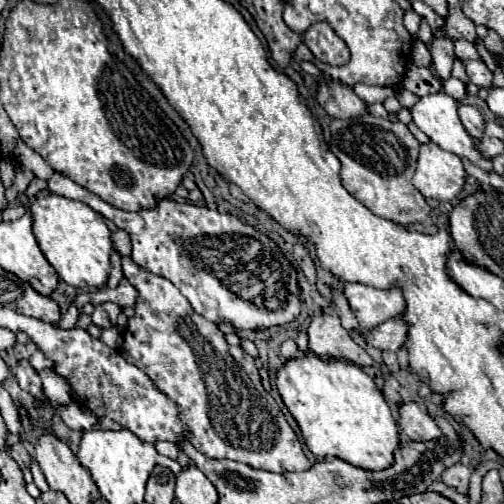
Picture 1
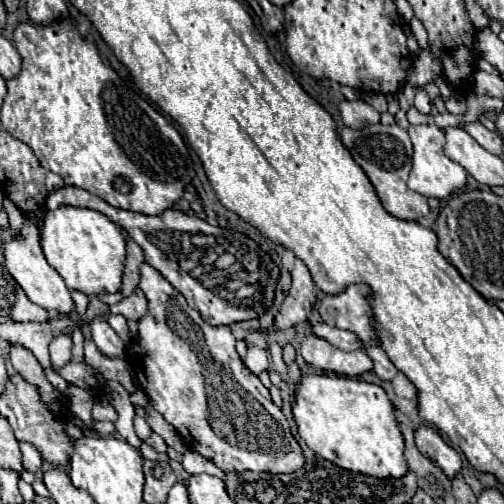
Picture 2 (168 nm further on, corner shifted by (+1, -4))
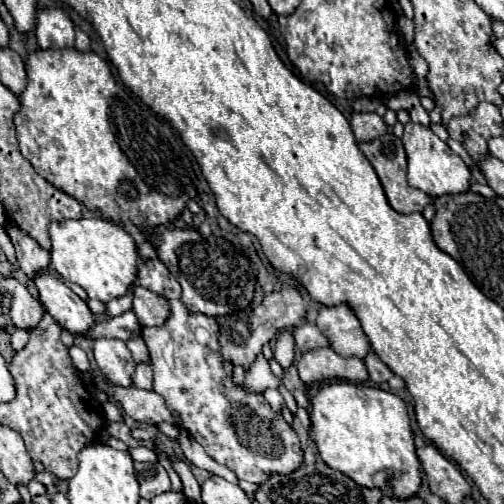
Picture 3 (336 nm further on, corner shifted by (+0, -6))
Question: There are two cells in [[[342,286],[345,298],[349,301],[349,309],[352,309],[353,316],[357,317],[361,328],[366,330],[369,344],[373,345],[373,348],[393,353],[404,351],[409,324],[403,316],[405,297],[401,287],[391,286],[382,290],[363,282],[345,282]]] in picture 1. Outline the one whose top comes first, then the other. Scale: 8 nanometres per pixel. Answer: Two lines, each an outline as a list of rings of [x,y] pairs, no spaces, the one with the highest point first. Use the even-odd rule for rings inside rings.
[[[345,282],[342,286],[349,309],[366,332],[394,317],[403,316],[405,312],[401,287],[391,286],[382,290],[363,282]]]
[[[404,316],[394,317],[367,332],[367,338],[373,348],[393,351],[404,351],[405,341],[408,337],[409,324]]]

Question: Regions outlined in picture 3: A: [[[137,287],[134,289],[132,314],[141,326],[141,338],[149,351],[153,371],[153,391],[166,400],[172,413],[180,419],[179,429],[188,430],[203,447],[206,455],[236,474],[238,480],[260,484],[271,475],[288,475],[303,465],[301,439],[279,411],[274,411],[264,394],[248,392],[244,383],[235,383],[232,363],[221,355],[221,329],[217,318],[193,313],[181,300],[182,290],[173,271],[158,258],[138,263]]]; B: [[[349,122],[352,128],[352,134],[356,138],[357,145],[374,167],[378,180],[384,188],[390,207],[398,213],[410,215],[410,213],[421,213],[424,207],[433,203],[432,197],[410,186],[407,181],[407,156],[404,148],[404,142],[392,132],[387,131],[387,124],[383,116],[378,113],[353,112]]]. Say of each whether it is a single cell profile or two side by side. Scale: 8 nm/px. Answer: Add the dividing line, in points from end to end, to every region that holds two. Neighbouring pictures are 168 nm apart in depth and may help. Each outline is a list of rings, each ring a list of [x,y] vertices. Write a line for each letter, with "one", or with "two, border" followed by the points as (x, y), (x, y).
A: two, border (138, 284), (159, 294), (168, 304), (168, 313), (162, 322), (141, 328)
B: two, border (387, 132), (376, 138), (357, 143)

